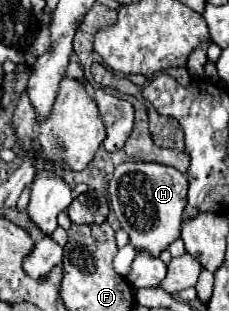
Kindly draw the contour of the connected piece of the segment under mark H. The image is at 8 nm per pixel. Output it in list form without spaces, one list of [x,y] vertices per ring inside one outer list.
[[[128,161],[114,169],[110,181],[110,205],[122,225],[130,235],[130,243],[136,249],[146,249],[158,257],[168,245],[180,237],[180,225],[184,221],[188,193],[188,177],[174,167],[162,163]]]

